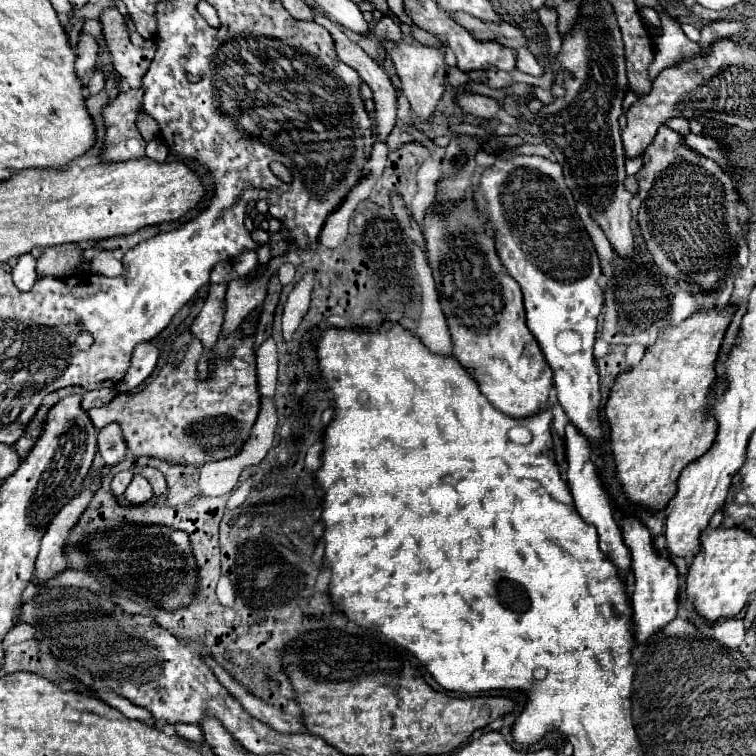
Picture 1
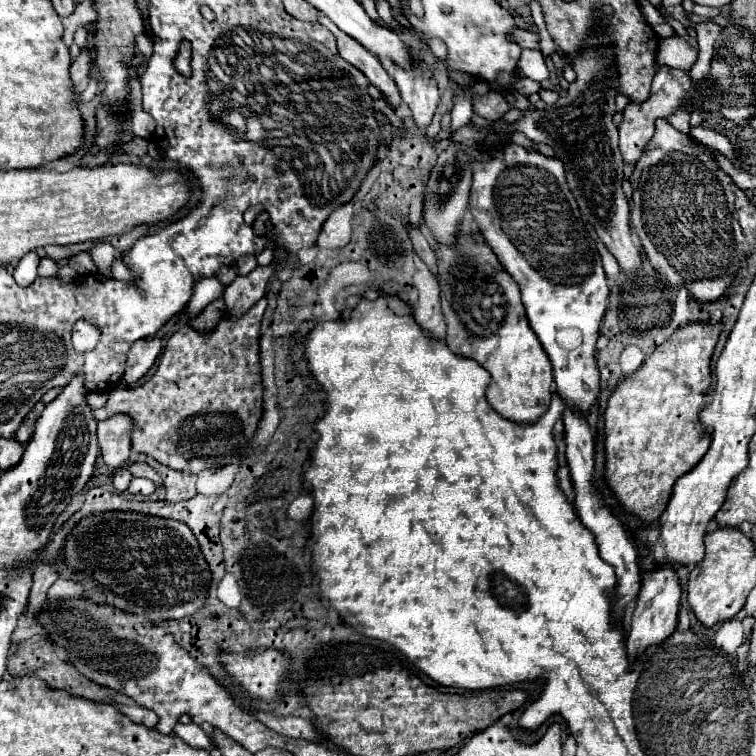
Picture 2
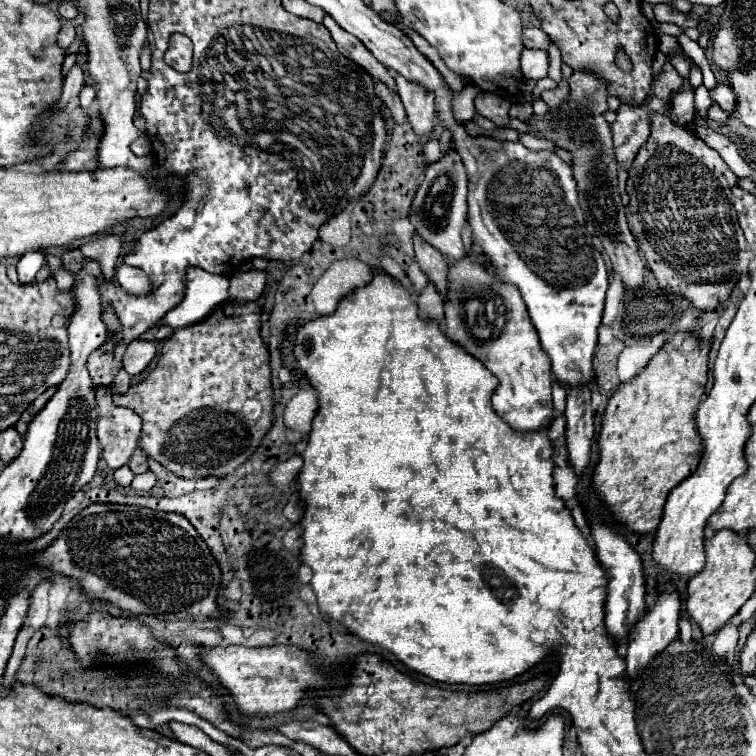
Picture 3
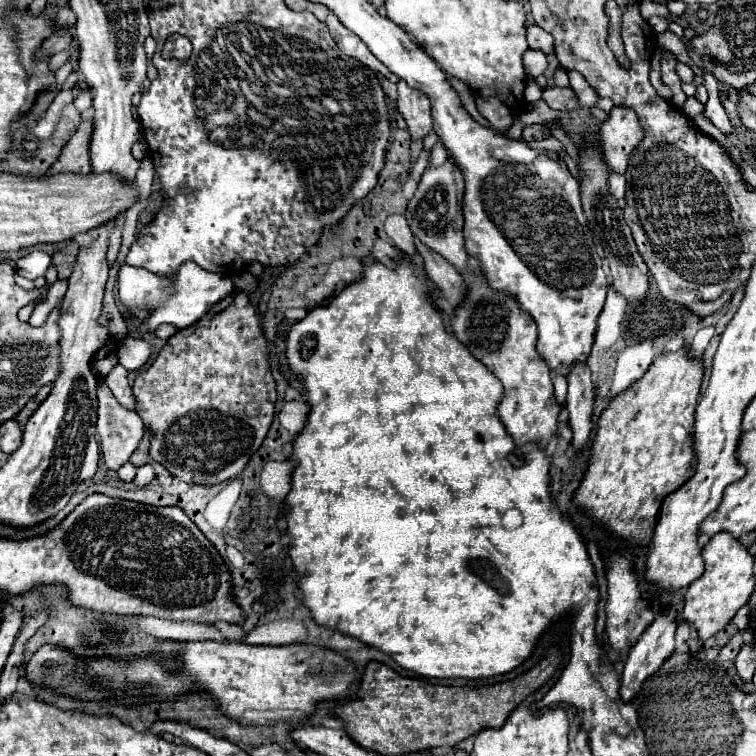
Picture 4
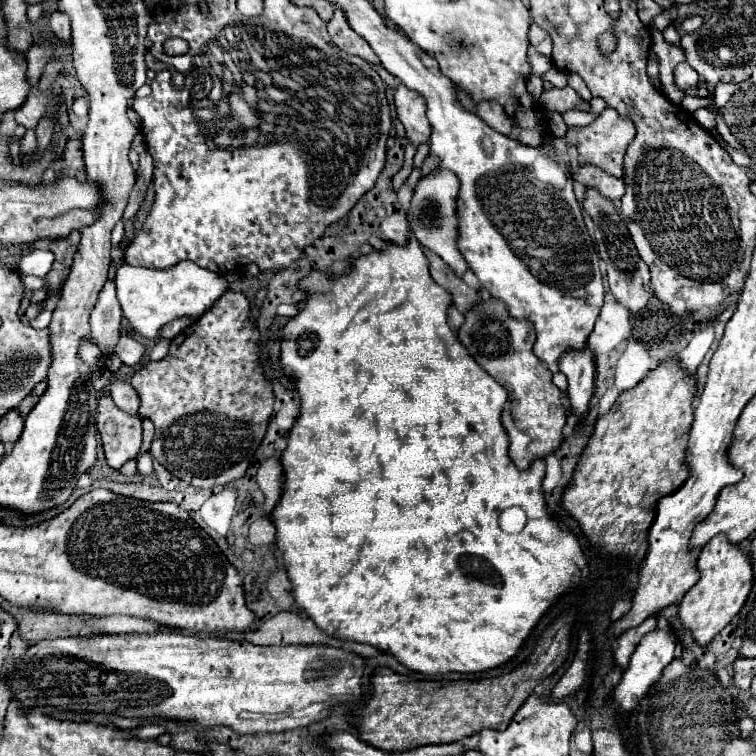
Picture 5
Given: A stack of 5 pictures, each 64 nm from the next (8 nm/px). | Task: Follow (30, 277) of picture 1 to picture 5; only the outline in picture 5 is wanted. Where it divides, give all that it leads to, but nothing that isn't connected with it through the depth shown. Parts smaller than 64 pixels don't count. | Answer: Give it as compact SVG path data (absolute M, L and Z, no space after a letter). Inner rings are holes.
M32 250L30 254L22 256L18 264L20 274L34 274L34 276L46 276L52 268L54 254L50 250Z

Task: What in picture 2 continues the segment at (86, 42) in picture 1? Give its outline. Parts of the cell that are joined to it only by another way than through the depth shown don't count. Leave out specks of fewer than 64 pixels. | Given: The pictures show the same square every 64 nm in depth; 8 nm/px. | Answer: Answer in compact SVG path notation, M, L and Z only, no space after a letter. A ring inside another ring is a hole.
M88 46L86 48L82 48L82 52L80 52L80 56L72 62L72 66L70 66L70 80L72 80L72 90L76 92L76 94L80 94L84 88L86 88L86 84L88 84L88 80L90 80L90 54L88 54Z

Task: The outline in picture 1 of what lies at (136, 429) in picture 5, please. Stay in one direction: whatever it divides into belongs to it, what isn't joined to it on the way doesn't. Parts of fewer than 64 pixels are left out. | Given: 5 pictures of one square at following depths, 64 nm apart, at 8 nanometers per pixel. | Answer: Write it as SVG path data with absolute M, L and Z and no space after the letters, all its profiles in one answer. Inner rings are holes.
M112 422L98 430L98 450L108 466L114 466L126 458L128 446L118 422Z

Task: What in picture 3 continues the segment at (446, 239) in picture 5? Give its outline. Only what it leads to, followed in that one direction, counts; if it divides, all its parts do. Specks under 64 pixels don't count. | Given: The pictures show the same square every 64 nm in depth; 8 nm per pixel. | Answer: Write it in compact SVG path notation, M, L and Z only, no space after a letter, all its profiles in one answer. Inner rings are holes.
M450 150L442 160L430 164L424 172L424 180L410 206L410 222L416 228L416 234L422 236L430 246L438 248L448 260L462 260L466 248L462 242L462 228L466 224L466 192L468 178L460 156Z

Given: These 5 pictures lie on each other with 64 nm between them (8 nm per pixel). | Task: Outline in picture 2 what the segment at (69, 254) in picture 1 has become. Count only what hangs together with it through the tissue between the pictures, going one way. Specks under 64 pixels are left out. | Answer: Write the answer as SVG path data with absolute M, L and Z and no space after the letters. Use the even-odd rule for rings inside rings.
M46 256L46 258L40 260L40 266L38 266L38 276L40 276L40 278L56 276L56 272L58 272L58 266L56 266L56 262L54 262L50 256Z

